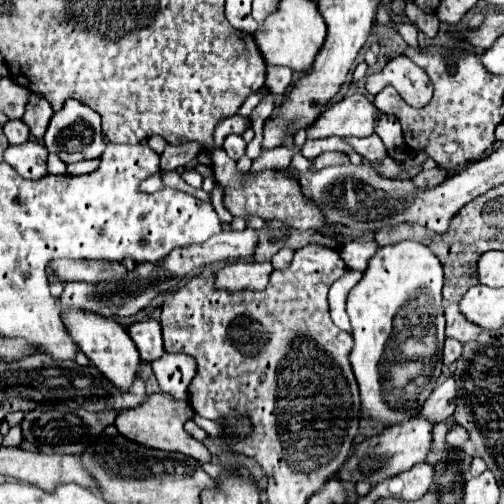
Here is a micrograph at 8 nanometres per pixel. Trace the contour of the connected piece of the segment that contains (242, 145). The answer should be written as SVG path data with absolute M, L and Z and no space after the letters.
M229 134L229 136L225 138L223 148L227 150L227 154L229 154L233 160L239 160L239 158L245 154L247 142L243 140L243 136L241 136L241 134Z

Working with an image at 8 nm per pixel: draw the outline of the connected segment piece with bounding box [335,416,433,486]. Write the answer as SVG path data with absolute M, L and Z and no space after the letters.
M415 416L415 418L411 418L399 426L385 428L383 432L357 444L355 452L349 456L347 464L335 474L335 478L353 480L353 482L365 480L371 486L375 486L375 484L383 482L385 478L397 476L397 474L413 468L415 464L425 462L425 458L431 450L431 444L433 444L433 424L423 416Z

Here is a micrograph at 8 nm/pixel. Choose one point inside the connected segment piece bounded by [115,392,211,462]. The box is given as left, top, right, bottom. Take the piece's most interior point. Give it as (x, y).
(158, 422)

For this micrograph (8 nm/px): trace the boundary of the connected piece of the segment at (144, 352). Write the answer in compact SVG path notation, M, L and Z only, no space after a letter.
M157 320L135 322L127 332L139 350L141 360L153 362L165 354L163 338L161 338L161 324Z

